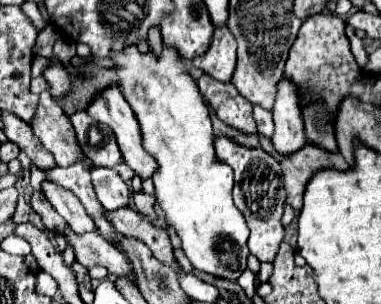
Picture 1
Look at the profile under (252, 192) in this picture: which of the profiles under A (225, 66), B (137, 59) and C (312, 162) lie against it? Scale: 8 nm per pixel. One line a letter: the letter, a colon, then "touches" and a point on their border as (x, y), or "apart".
A: apart
B: touches (232, 195)
C: touches (283, 178)

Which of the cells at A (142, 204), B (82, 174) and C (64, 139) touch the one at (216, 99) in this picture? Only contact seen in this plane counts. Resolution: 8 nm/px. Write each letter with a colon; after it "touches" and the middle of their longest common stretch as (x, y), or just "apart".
A: apart
B: apart
C: apart

